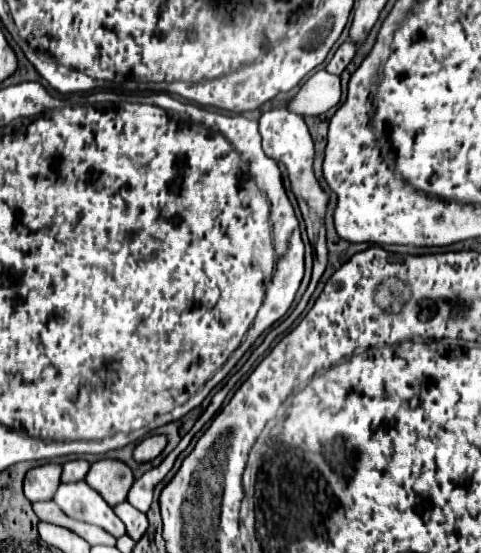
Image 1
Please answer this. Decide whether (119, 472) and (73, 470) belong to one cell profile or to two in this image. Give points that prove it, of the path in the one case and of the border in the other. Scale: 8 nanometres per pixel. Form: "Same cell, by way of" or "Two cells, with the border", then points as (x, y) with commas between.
Two cells, with the border (84, 480), (86, 478), (86, 475), (88, 474), (88, 471), (90, 470), (91, 464)

